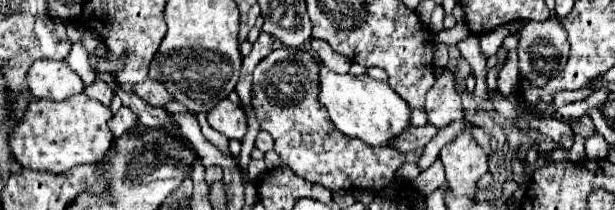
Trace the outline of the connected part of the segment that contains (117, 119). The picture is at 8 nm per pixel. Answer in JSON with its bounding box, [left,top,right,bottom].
[107,106,137,138]

